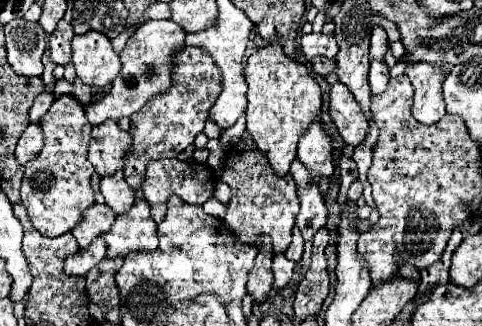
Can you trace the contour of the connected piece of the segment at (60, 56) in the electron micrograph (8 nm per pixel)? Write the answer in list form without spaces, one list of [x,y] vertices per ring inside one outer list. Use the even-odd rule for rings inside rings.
[[[60,21],[56,31],[50,35],[50,59],[58,65],[68,65],[70,63],[70,41],[74,37],[74,29],[68,21]]]

